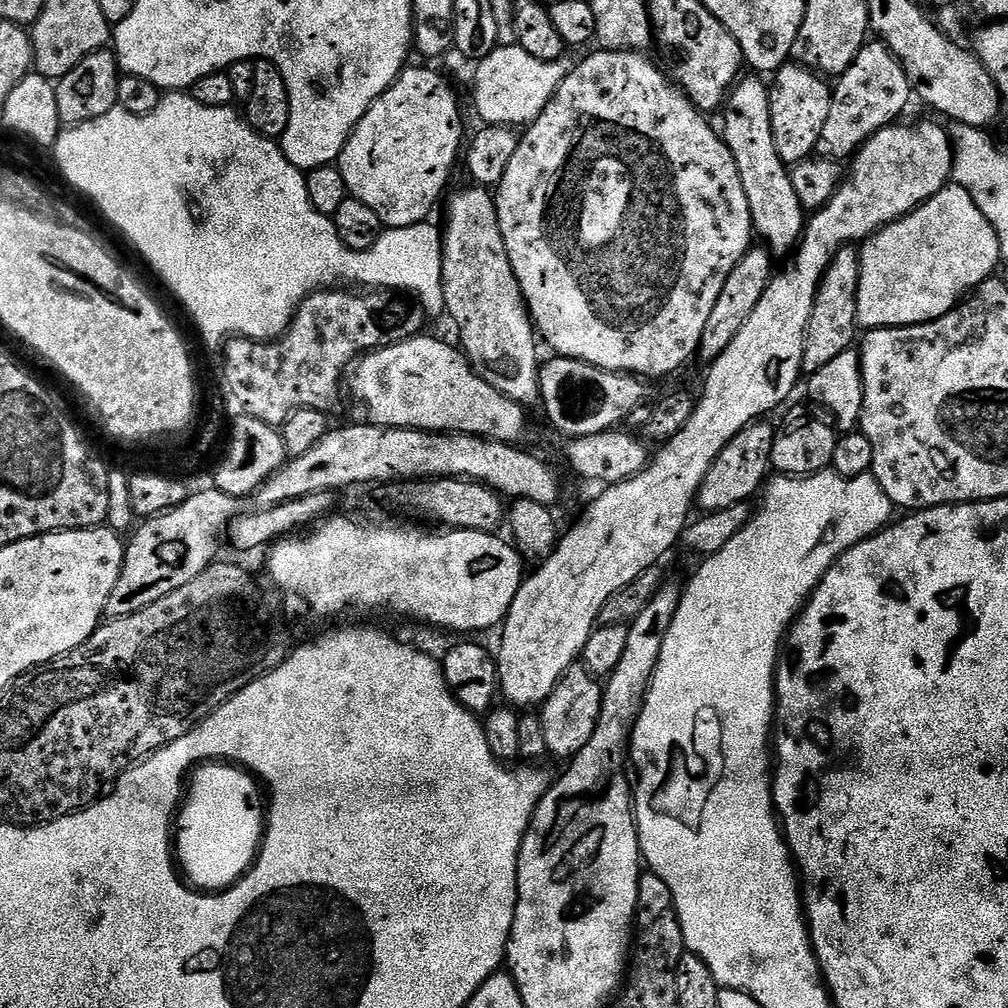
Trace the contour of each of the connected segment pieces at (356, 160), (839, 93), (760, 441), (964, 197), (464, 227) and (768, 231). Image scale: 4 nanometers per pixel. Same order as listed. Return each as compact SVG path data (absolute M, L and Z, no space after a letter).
M405 67L400 73L399 78L393 82L384 93L378 97L370 106L368 113L358 122L358 126L348 136L348 141L344 143L344 149L338 161L338 167L345 179L351 199L366 202L366 206L370 206L370 210L374 210L374 214L378 214L381 225L385 229L389 228L405 228L406 226L414 226L415 224L423 224L429 219L428 216L432 212L432 207L441 200L445 195L444 187L448 184L448 179L452 176L452 167L456 164L456 155L461 155L462 145L466 140L466 132L464 136L464 120L460 117L460 100L456 97L454 89L448 85L448 80L444 76L439 76L436 72L431 72L428 68L412 68Z
M880 40L866 43L850 67L835 82L830 115L826 118L822 138L818 138L815 155L844 162L855 157L859 148L874 133L897 121L895 119L907 108L910 98L913 99L914 89L904 64Z
M752 422L747 427L741 429L738 435L718 454L718 458L714 458L706 478L700 483L700 491L698 493L699 507L704 507L703 511L705 513L726 510L735 504L751 501L751 496L756 491L757 495L765 487L766 481L770 476L770 469L772 468L772 447L776 437L776 428L773 425L762 423L766 422Z
M955 182L949 183L947 188L943 188L938 194L934 194L934 198L930 198L920 208L914 209L909 216L901 216L899 220L895 220L893 224L887 224L884 228L874 236L868 237L863 241L862 247L858 252L860 262L860 285L858 286L858 314L856 315L856 323L864 330L873 328L905 328L911 324L925 324L931 320L942 318L953 308L957 307L973 290L979 289L985 280L993 275L992 272L996 268L996 263L1001 263L1002 257L1000 253L999 238L996 236L995 230L991 226L991 222L982 214L982 210L975 205L970 194Z
M467 186L456 192L448 200L448 217L442 223L444 257L442 258L442 282L444 283L444 312L456 323L460 331L459 347L480 377L494 390L506 394L514 402L531 406L541 403L540 370L542 356L536 353L538 333L532 323L528 307L524 305L524 295L514 278L510 258L506 254L506 242L502 240L502 230L498 226L496 201L489 189Z
M741 79L729 91L723 105L724 128L722 139L730 150L734 162L738 162L738 174L742 178L742 190L746 190L746 202L750 202L752 230L762 239L763 247L773 257L779 258L793 251L804 235L806 211L794 190L789 165L778 154L774 144L774 126L770 120L769 85L760 80Z

